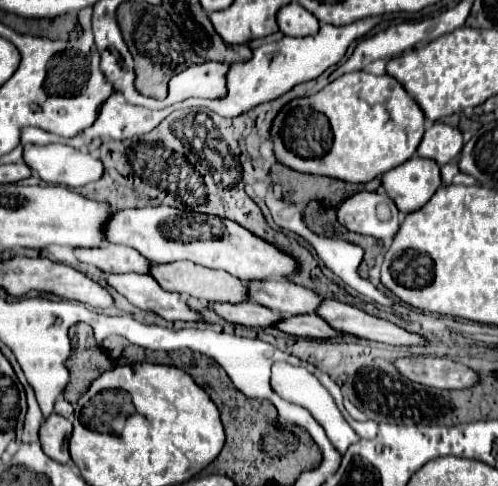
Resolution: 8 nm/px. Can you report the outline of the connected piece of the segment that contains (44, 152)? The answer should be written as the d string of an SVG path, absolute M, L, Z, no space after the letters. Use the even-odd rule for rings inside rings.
M26 144L24 146L24 162L32 170L36 170L38 176L44 182L48 182L48 184L64 184L64 186L70 186L70 188L78 188L78 186L84 186L88 182L94 182L102 174L102 162L98 158L94 158L88 152L76 150L72 146L64 146L64 144L46 144L46 146Z

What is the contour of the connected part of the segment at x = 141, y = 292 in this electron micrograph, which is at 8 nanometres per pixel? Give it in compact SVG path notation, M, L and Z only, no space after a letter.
M106 274L106 282L128 298L134 306L154 312L170 322L204 322L184 298L176 292L164 290L152 276L146 274Z

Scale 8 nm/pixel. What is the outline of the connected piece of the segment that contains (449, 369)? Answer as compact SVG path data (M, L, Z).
M406 356L396 360L396 366L412 382L432 388L470 388L480 382L476 370L448 358Z

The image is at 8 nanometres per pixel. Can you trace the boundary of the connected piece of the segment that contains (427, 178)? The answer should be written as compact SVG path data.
M410 158L382 176L382 186L402 214L420 210L440 186L440 168L426 158Z

